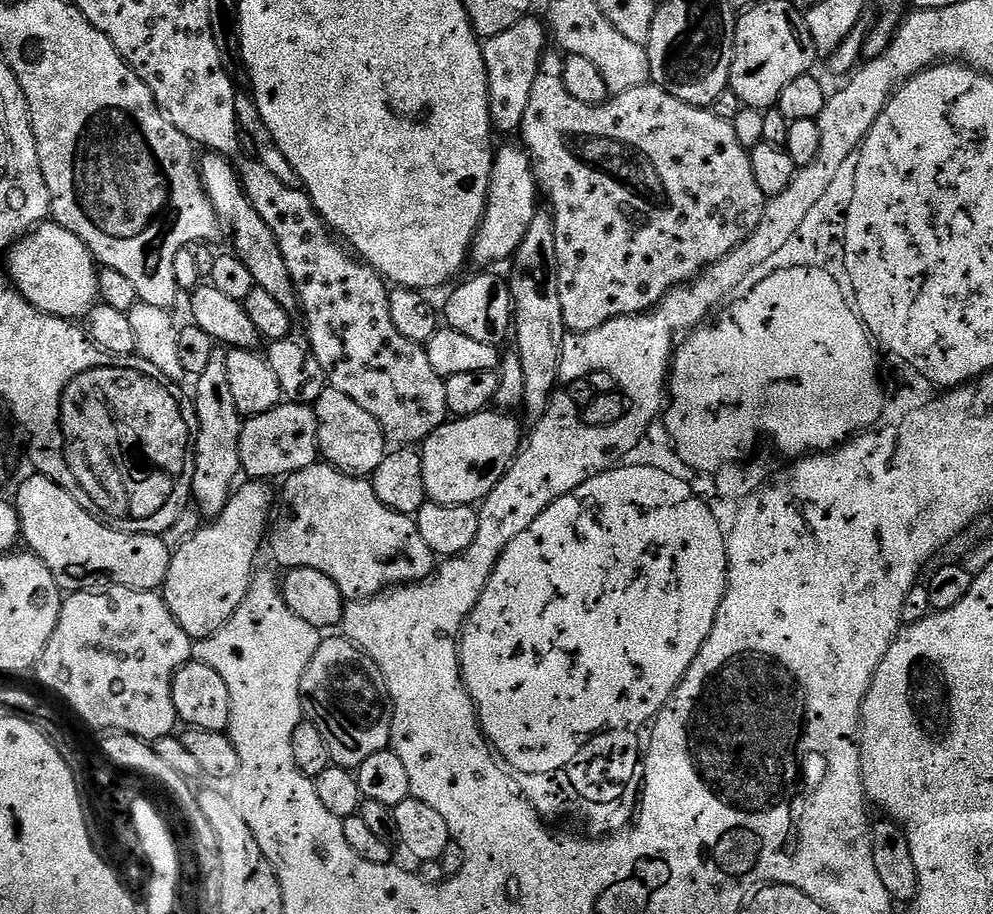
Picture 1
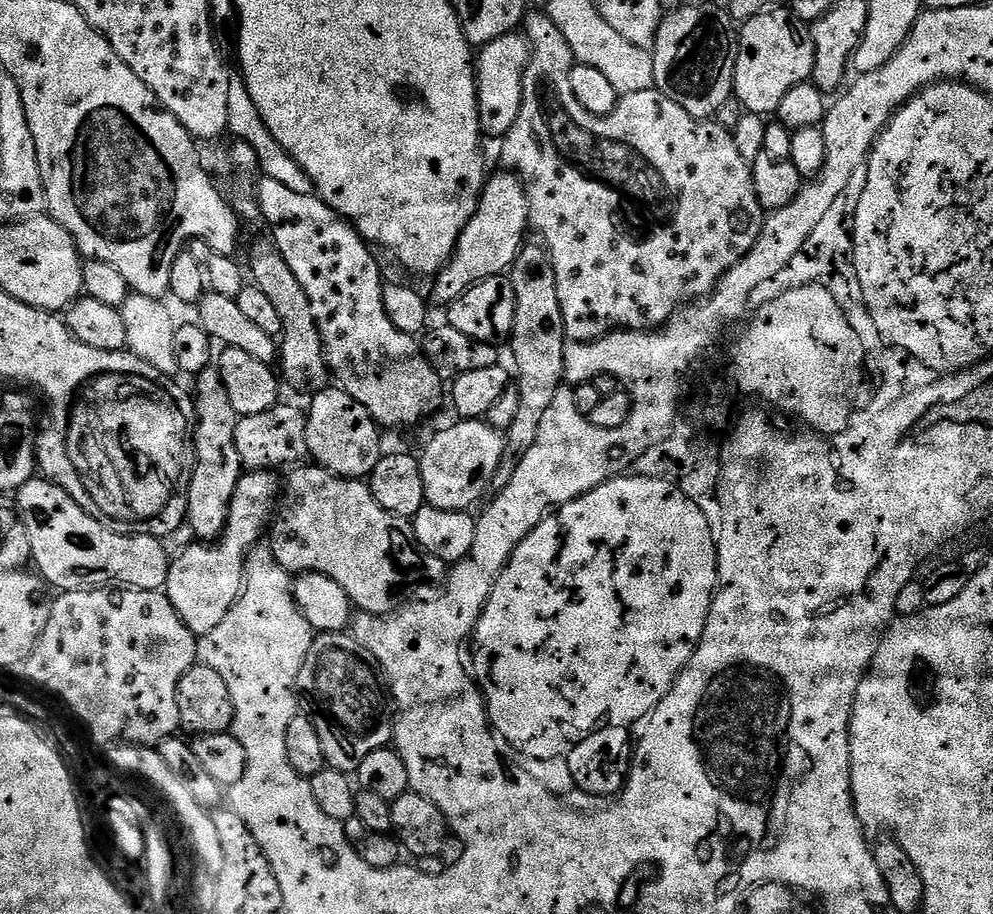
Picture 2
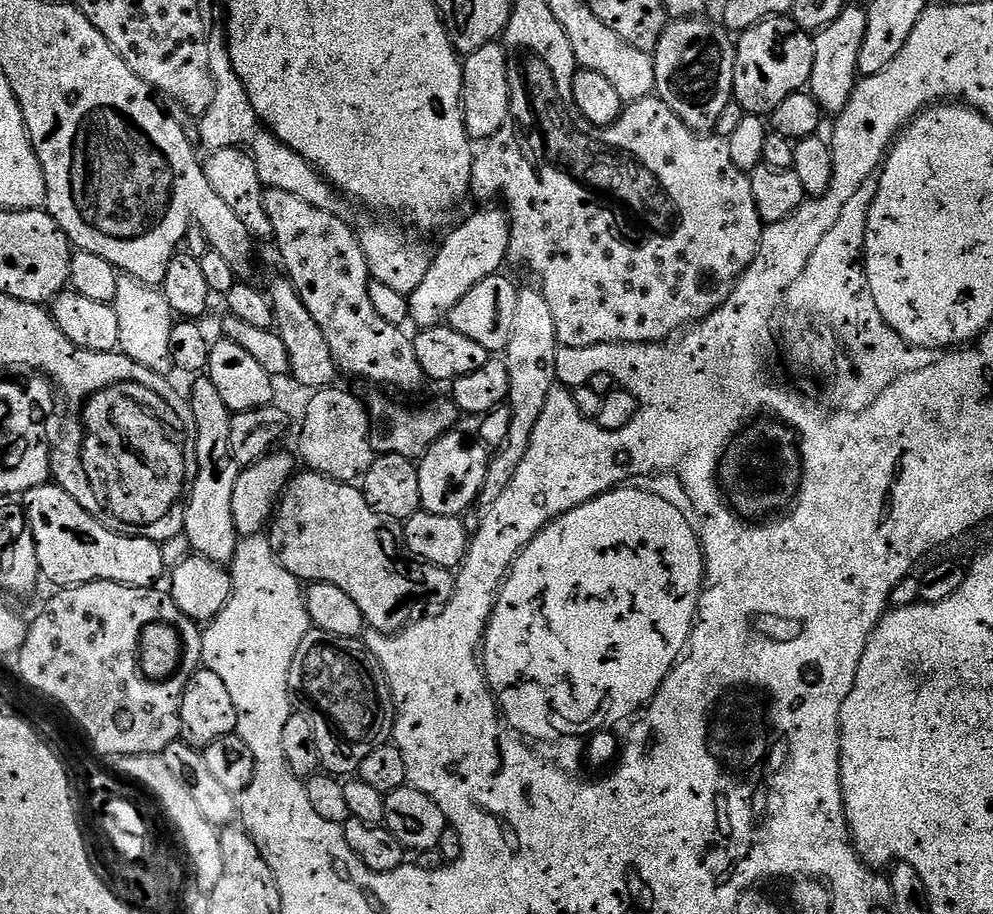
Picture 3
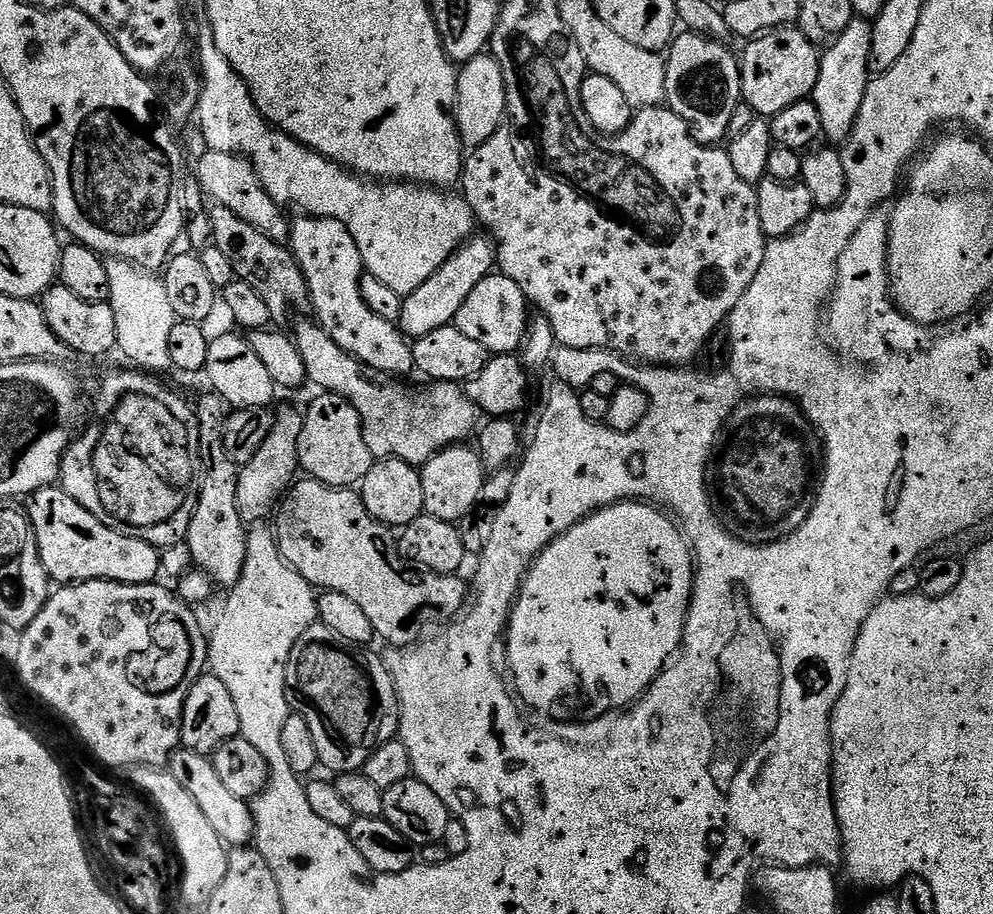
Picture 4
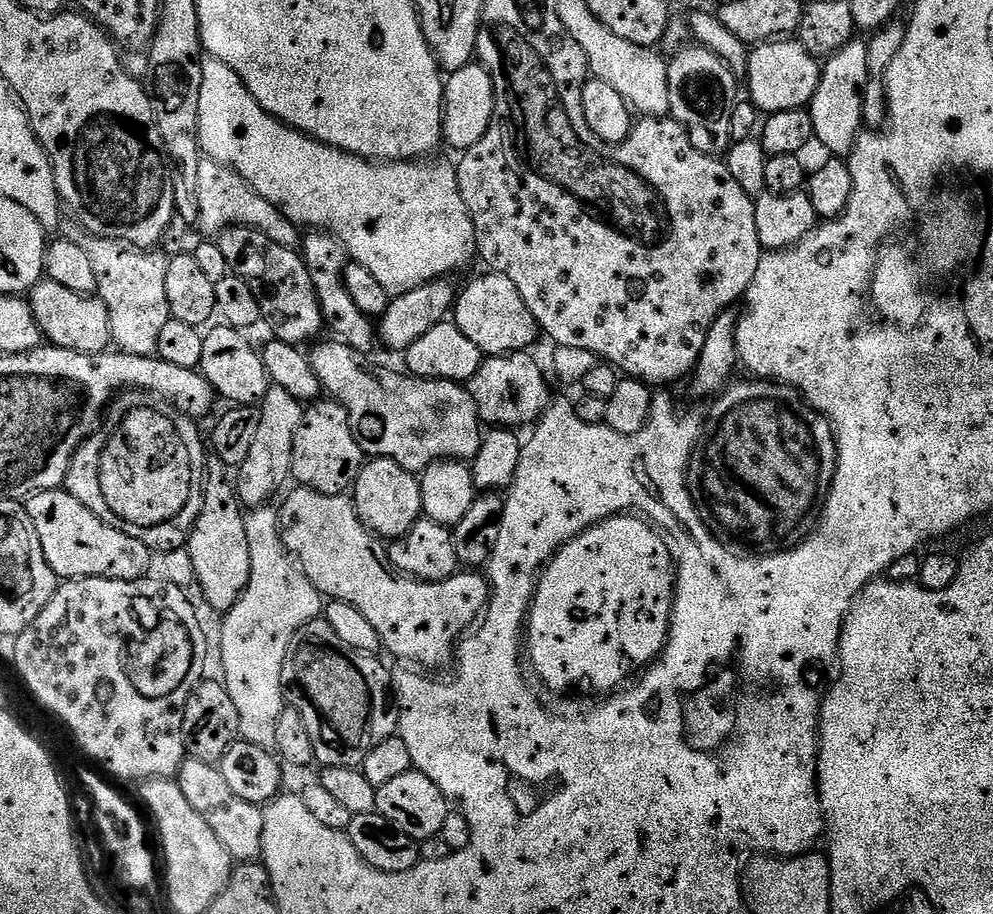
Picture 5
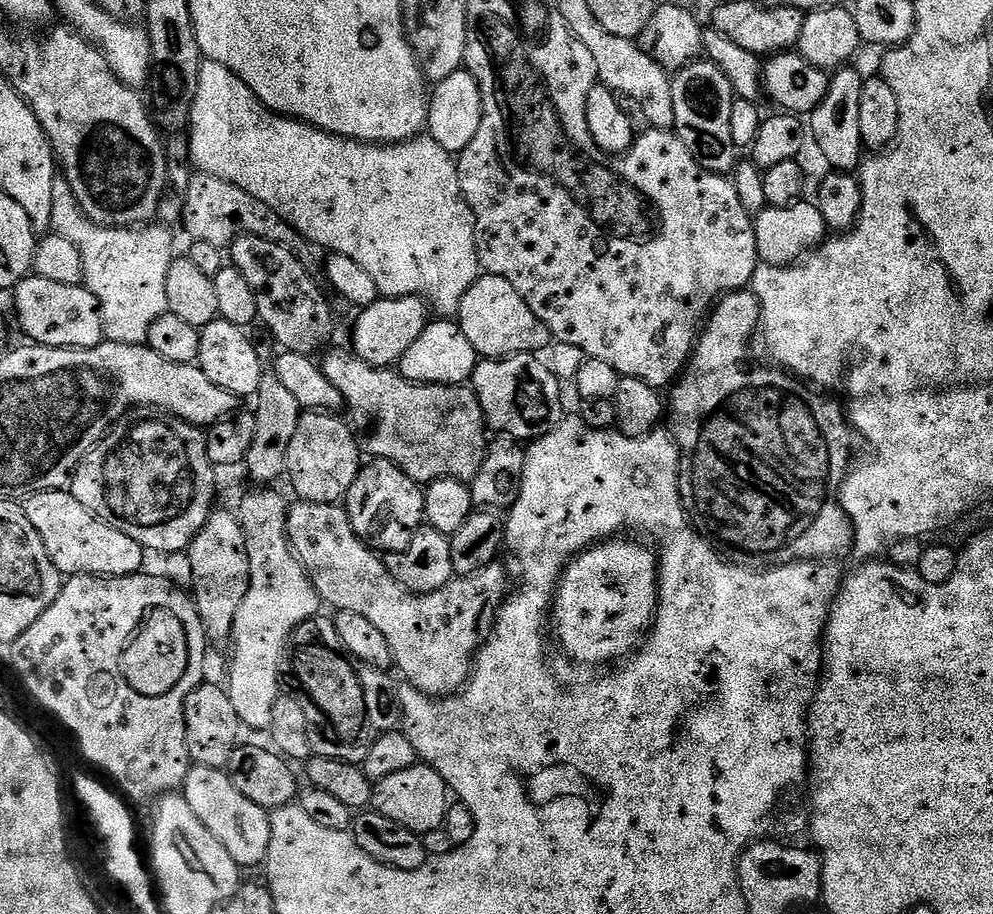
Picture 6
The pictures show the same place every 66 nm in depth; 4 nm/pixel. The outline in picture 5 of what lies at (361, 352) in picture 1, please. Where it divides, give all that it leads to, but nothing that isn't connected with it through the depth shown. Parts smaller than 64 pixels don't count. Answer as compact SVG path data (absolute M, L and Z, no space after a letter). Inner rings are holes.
M312 230L303 237L302 259L306 270L310 272L310 282L314 282L314 290L318 294L318 302L322 310L324 327L340 343L365 354L371 353L372 347L377 347L378 332L373 321L365 316L358 306L354 306L354 298L346 290L344 271L350 262L350 257L338 241L329 232Z

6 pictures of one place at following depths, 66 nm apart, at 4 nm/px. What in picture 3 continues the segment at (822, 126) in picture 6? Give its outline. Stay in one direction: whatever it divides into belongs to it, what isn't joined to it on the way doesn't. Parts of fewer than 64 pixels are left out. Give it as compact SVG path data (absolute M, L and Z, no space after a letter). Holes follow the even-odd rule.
M845 6L842 14L814 36L814 70L808 79L808 88L818 102L821 113L838 114L850 102L860 68L860 52L865 51L867 7Z

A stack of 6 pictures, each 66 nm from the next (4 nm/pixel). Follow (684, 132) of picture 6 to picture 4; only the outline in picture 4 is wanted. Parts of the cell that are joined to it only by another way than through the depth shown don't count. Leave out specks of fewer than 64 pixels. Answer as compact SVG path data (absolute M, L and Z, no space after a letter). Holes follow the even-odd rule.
M684 30L671 41L666 52L664 98L667 107L678 114L682 122L686 122L689 134L700 144L716 146L729 135L730 118L733 117L736 104L742 100L740 65L728 46L727 43L711 40L708 36Z

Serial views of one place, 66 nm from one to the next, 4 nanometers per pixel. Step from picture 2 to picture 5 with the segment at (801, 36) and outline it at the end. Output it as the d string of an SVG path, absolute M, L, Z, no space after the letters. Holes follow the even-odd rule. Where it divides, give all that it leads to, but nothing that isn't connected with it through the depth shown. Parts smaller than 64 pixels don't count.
M777 38L767 44L757 44L748 54L747 99L764 114L807 109L814 98L814 90L818 90L821 67L821 61L811 56L799 39Z

